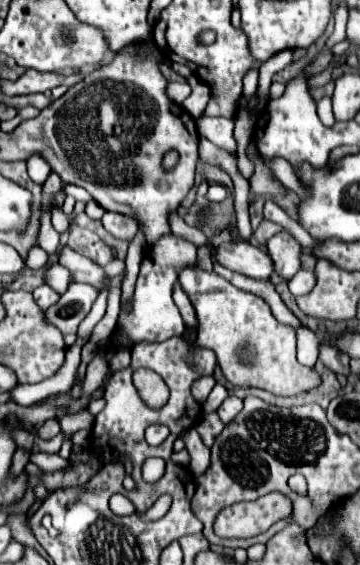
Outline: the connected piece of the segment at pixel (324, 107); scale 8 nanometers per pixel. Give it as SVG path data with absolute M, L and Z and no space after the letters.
M324 96L324 98L318 102L318 114L320 114L320 120L324 120L324 124L334 124L332 102L330 102L328 96Z

